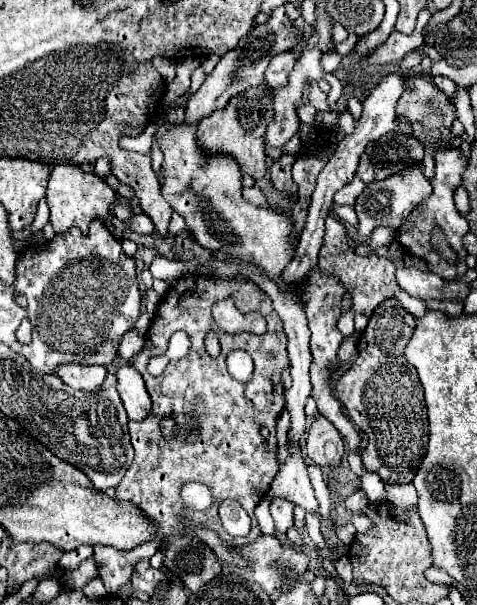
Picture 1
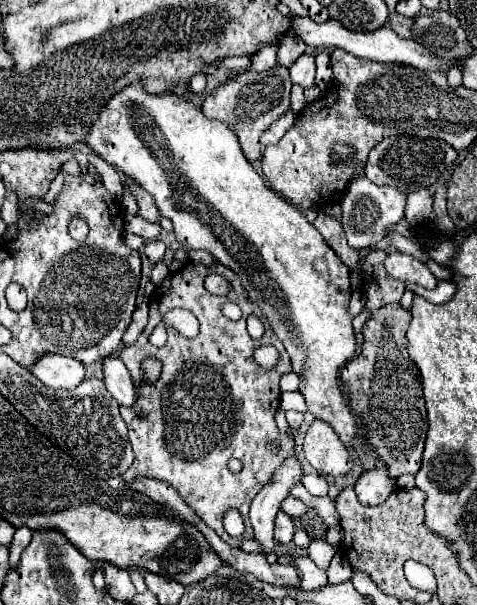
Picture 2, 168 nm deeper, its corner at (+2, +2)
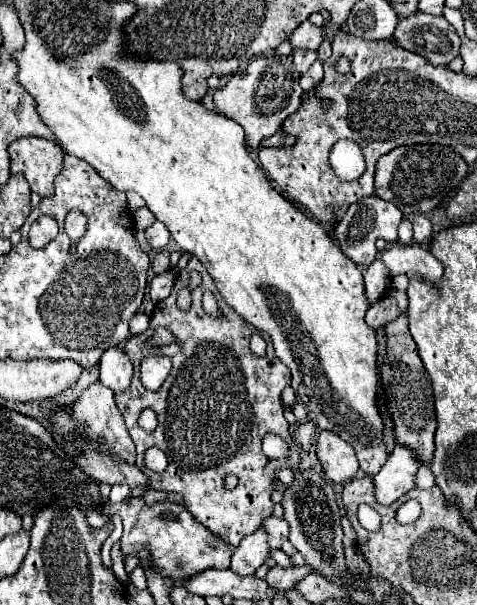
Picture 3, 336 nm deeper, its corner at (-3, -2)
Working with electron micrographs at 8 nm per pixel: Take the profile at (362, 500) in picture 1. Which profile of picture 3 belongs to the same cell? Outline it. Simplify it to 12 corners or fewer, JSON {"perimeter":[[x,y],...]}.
{"perimeter":[[396,446],[372,476],[378,504],[388,506],[414,488],[418,460]]}

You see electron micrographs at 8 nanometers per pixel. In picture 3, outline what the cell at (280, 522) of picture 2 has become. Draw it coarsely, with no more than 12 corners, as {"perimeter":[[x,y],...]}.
{"perimeter":[[270,516],[262,522],[268,544],[280,548],[288,540],[284,518]]}

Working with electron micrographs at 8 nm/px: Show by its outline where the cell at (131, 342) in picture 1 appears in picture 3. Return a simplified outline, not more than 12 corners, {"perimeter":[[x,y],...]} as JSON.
{"perimeter":[[138,312],[130,320],[132,336],[140,336],[150,326],[150,318]]}

